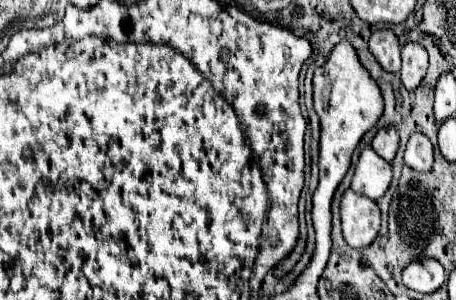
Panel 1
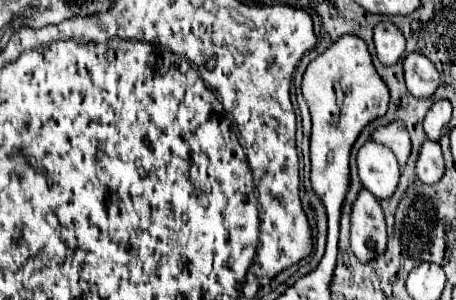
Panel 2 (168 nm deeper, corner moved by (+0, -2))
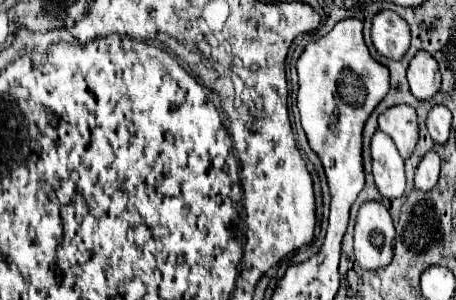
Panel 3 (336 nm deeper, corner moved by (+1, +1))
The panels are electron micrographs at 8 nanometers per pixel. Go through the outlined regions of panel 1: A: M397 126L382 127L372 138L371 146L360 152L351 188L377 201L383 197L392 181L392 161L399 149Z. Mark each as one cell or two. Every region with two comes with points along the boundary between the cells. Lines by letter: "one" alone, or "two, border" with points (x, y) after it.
A: two, border (371, 145), (379, 154), (389, 163)

